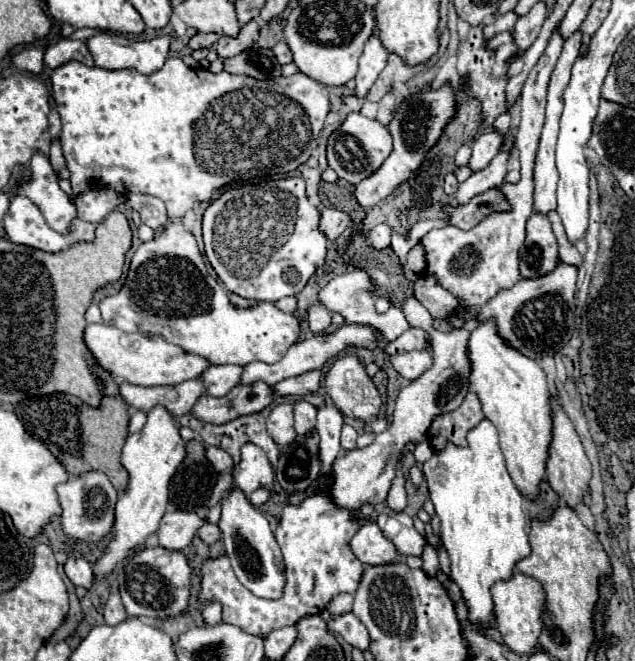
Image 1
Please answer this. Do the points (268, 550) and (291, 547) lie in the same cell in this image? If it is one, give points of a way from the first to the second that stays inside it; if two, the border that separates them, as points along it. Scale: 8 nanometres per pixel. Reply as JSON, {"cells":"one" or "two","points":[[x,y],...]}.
{"cells":"two","points":[[283,588],[285,585],[284,560],[282,552],[279,548],[279,544],[277,544],[276,536],[274,535],[274,524]]}

